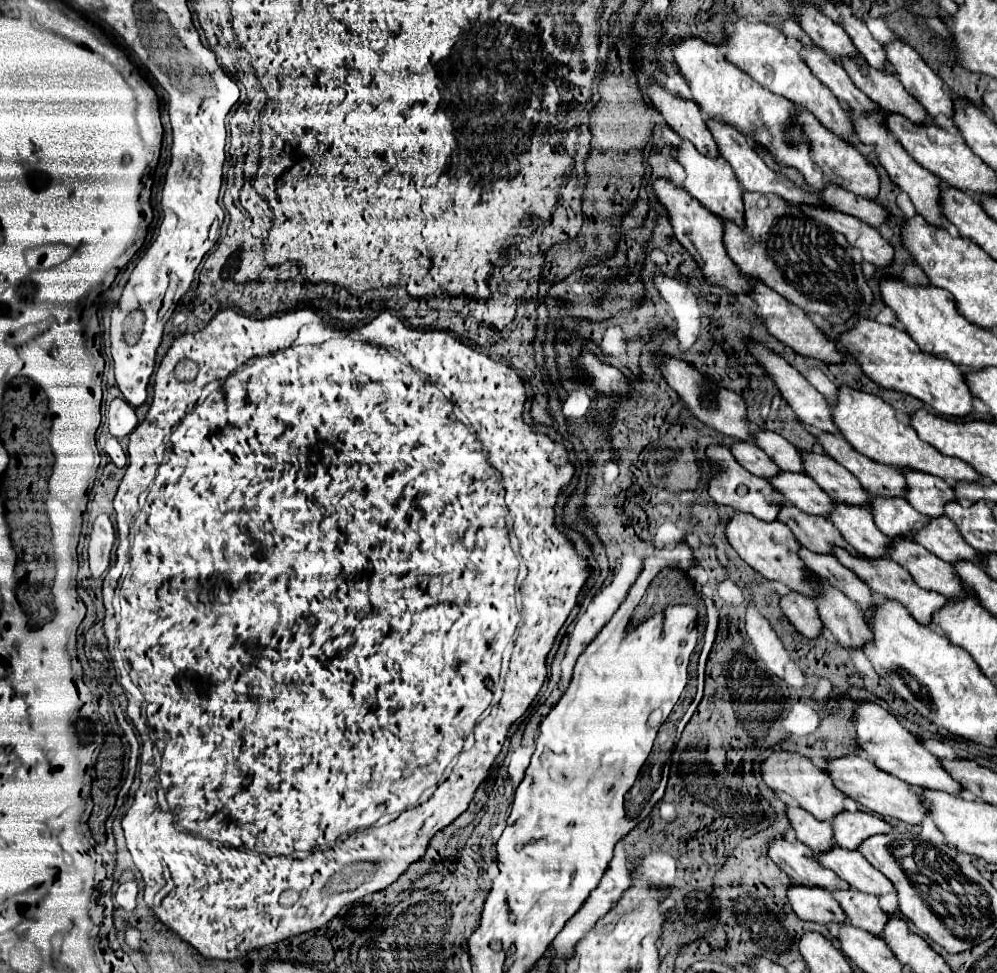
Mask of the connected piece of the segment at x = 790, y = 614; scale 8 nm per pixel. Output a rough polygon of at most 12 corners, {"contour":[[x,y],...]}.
{"contour":[[797,592],[781,596],[781,610],[805,638],[823,632],[817,606]]}

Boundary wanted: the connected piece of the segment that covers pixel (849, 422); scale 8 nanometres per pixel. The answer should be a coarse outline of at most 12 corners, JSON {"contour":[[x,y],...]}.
{"contour":[[839,388],[843,438],[879,464],[981,482],[939,454],[879,396]]}

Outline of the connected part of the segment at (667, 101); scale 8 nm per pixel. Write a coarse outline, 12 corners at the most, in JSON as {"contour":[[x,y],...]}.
{"contour":[[653,80],[649,96],[671,130],[701,154],[719,156],[695,102],[673,98]]}

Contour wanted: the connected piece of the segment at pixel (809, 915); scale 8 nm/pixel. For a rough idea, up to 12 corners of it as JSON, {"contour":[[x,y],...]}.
{"contour":[[793,886],[789,902],[805,922],[843,924],[847,916],[831,892]]}

